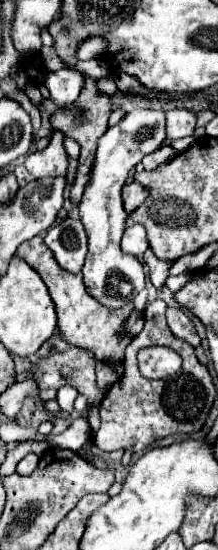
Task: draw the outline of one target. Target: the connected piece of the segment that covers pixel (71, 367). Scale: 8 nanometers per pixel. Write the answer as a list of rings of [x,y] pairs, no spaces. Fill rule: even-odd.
[[[69,347],[63,353],[53,353],[47,359],[41,359],[33,375],[37,377],[39,383],[41,379],[45,381],[45,375],[47,377],[55,375],[57,381],[53,383],[53,387],[61,387],[61,385],[75,387],[81,395],[87,397],[89,409],[99,407],[105,395],[95,381],[95,355],[93,351],[81,347]]]

